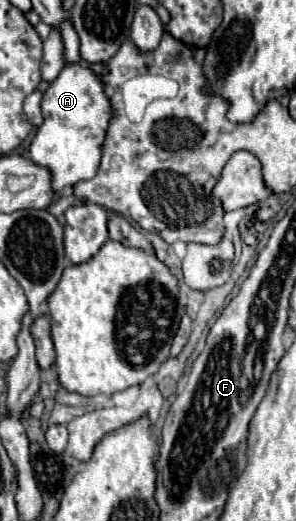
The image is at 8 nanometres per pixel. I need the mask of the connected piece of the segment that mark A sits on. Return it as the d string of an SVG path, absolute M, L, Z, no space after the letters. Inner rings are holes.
M67 64L43 94L41 110L43 124L35 132L27 158L51 172L53 192L75 186L79 180L93 178L101 160L101 144L105 140L105 128L109 126L109 112L113 112L95 72L81 64Z

